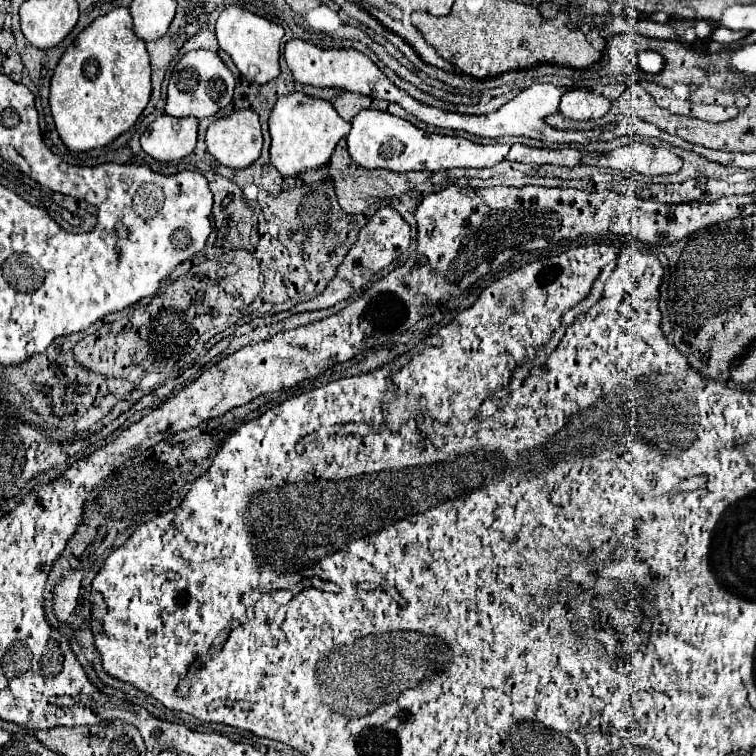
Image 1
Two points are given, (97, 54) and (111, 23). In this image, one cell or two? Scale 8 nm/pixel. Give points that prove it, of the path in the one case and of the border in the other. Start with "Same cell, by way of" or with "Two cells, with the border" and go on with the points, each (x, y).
Same cell, by way of (99, 39)

